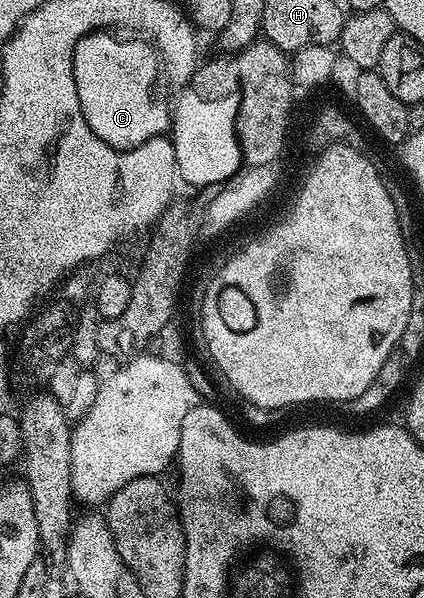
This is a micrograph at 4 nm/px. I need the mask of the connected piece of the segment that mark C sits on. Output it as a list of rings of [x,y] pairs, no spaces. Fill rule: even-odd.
[[[90,31],[76,41],[72,51],[74,87],[78,91],[80,106],[84,108],[84,116],[92,130],[111,148],[131,151],[137,145],[145,145],[147,141],[167,134],[170,129],[169,112],[164,112],[152,91],[160,61],[156,58],[155,51],[142,41],[127,41],[124,37],[100,32]]]

